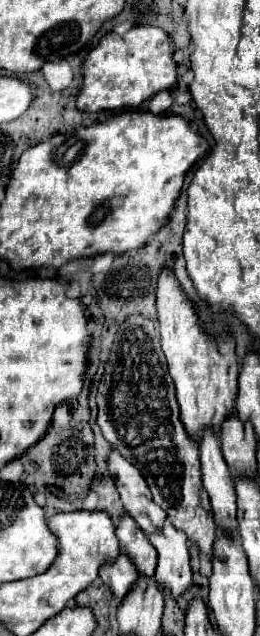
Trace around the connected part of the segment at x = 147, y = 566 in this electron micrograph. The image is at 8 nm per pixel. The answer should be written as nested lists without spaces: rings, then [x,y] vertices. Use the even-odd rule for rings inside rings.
[[[125,516],[123,522],[117,526],[117,538],[125,554],[135,564],[139,576],[153,578],[157,568],[157,552],[153,544],[149,544],[149,538],[143,534],[143,530],[135,524],[135,520]]]

